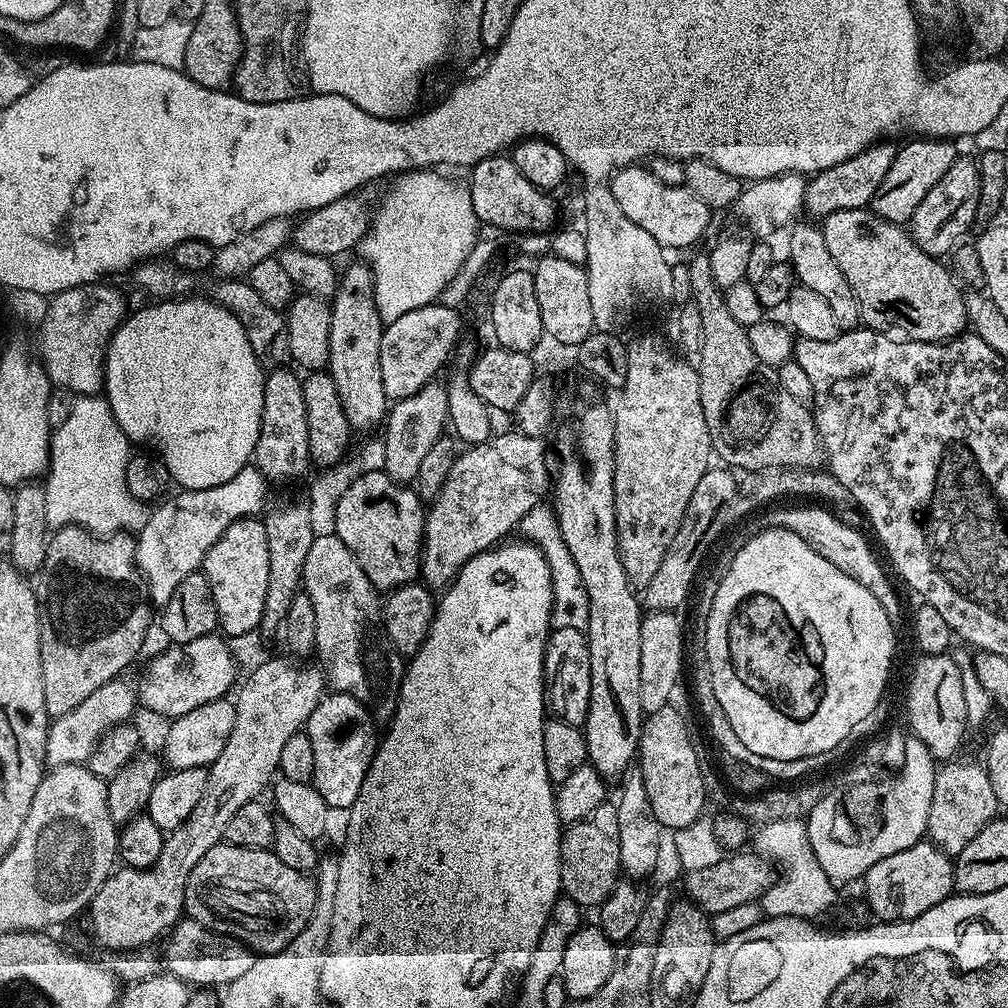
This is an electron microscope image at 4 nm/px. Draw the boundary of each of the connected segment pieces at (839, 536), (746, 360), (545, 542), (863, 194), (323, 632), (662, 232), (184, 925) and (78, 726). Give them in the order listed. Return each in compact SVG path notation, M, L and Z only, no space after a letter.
M796 502L793 508L776 508L768 516L767 523L773 528L786 528L798 534L798 538L802 538L802 542L809 544L814 550L818 550L818 554L822 554L822 558L826 558L826 562L834 562L834 566L838 566L838 570L842 570L846 574L850 574L850 578L854 578L854 582L862 582L862 586L866 586L866 590L870 590L870 594L874 594L874 598L878 598L878 602L882 602L882 610L886 610L886 614L893 622L899 621L900 616L900 600L896 597L896 588L888 581L888 576L884 573L885 565L876 561L876 556L872 553L872 548L868 545L868 540L856 528L851 528L844 520L839 520L832 512L827 512L827 507L811 508L811 503Z
M707 254L689 259L687 265L693 286L691 303L696 304L702 317L702 338L698 349L700 361L694 367L698 374L700 393L702 394L702 414L706 418L708 433L712 439L712 451L721 456L723 463L732 470L757 470L766 464L812 464L817 460L816 422L807 405L798 402L780 385L773 369L764 364L754 354L750 346L747 328L734 322L734 314L724 301L724 292L714 282L710 274L710 258Z
M537 506L522 518L518 525L518 532L521 532L525 541L531 542L542 550L546 562L550 568L552 579L552 628L573 628L584 632L590 618L590 606L586 586L582 582L582 574L578 574L578 566L574 564L574 558L570 556L570 550L566 550L566 542L560 537L559 524L556 521L555 511L551 507Z
M877 142L862 150L854 158L846 162L838 162L838 166L830 166L826 170L815 173L807 181L804 190L804 212L807 215L823 218L834 214L838 210L854 210L855 208L868 208L872 203L878 186L882 186L882 178L894 166L897 145L892 142Z
M318 534L314 538L306 554L302 588L314 606L318 625L316 652L327 683L335 691L358 698L377 721L391 721L396 714L396 699L406 664L382 631L382 600L378 589L366 578L362 566L358 566L358 558L350 554L342 538L334 534Z
M647 166L615 169L611 185L619 209L665 250L688 248L698 243L714 216L713 209L708 208L702 198L694 198L686 187L667 188L654 178Z
M191 918L181 919L169 936L164 950L164 960L162 962L167 966L167 973L171 976L176 976L184 983L198 988L224 988L230 982L234 982L237 978L242 978L247 971L254 966L257 955L247 945L241 943L240 940L234 939L232 936L216 933L210 928L205 928L197 920Z
M117 678L106 682L106 686L98 686L90 698L86 698L79 706L74 706L66 714L55 717L49 723L46 738L46 761L49 765L84 764L95 750L96 743L119 724L127 724L133 719L132 711L138 708L138 692L124 681Z

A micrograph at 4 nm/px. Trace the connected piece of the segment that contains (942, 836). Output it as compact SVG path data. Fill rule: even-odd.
M953 759L937 771L934 794L930 798L930 818L927 839L946 855L955 857L966 850L966 846L985 828L991 820L997 819L996 795L990 786L988 771L983 763L971 764L968 760Z

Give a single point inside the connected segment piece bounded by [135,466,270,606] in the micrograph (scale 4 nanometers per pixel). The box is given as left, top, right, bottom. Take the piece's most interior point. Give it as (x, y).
(174, 541)

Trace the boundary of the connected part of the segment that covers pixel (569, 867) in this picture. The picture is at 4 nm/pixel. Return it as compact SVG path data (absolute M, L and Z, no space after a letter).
M605 802L563 829L560 838L560 886L563 895L579 904L581 909L595 909L614 890L621 876L618 810L615 803Z

